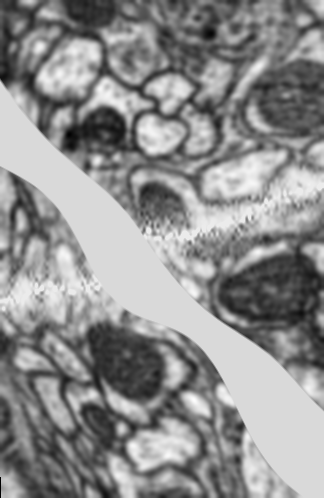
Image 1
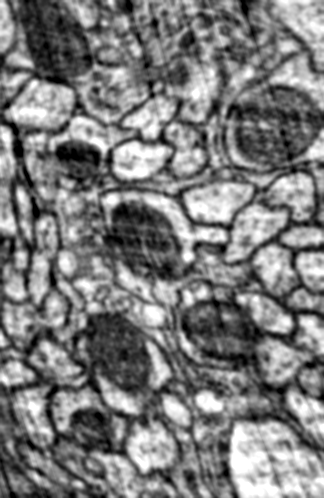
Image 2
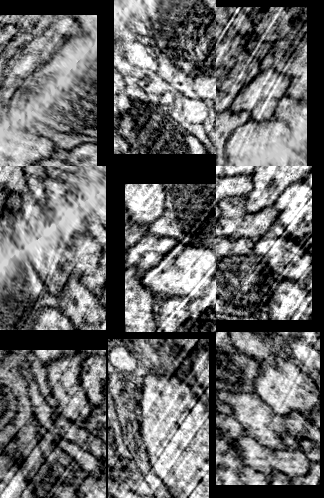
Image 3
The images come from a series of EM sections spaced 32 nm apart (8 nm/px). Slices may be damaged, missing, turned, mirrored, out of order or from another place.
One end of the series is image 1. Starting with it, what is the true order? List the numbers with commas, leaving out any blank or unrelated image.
1, 3, 2

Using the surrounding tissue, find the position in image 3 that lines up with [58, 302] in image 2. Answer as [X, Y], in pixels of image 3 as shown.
[92, 244]

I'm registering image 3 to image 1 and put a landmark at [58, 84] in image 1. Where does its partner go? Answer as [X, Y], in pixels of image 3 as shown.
[169, 285]

